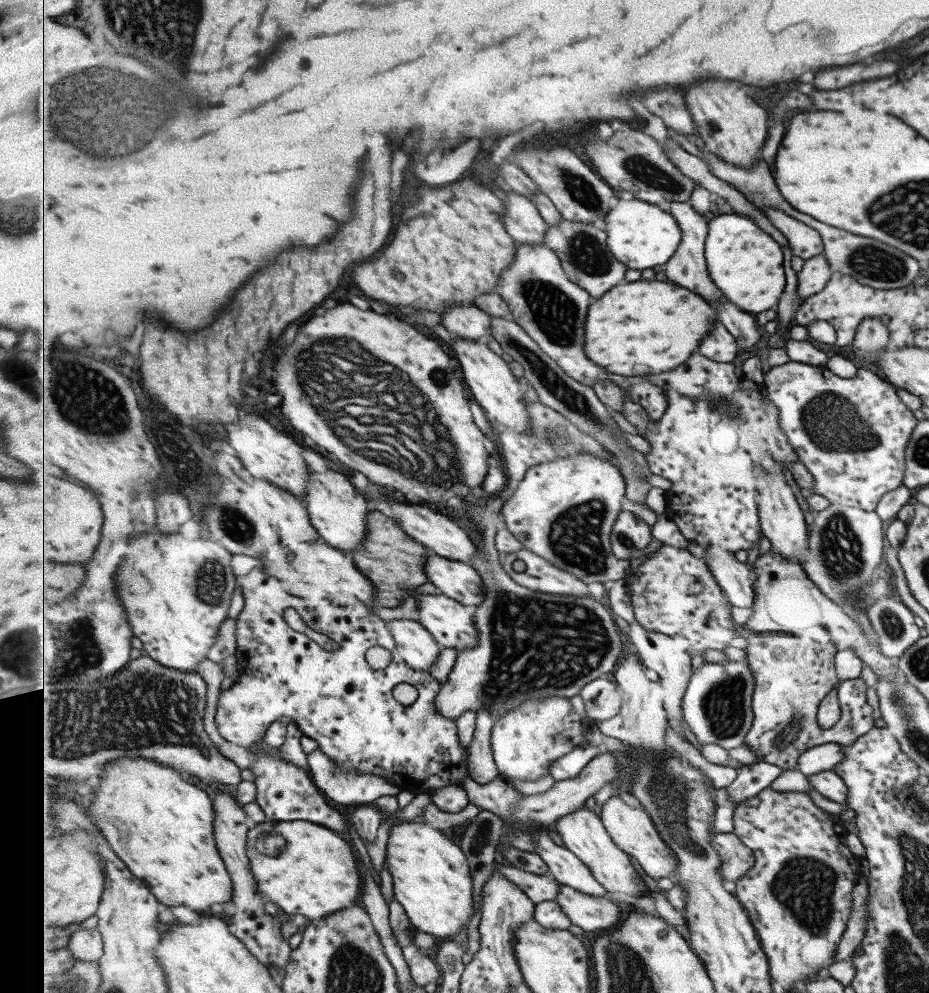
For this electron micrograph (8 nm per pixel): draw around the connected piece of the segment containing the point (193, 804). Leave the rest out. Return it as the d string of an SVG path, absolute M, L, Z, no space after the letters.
M125 756L107 763L101 778L98 787L94 788L88 812L129 870L148 883L161 902L170 907L189 906L203 912L213 904L233 900L233 882L217 850L216 812L207 792L187 782L177 769L143 757Z

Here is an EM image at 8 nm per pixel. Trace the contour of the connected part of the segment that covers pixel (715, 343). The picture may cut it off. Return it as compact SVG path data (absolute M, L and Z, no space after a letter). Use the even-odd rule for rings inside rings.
M717 323L712 331L701 341L699 352L711 360L731 363L740 351L737 339L723 323Z

